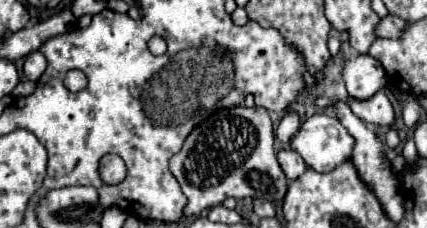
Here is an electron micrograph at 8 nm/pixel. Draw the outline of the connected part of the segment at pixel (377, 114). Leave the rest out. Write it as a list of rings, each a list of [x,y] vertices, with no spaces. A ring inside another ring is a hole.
[[[384,90],[376,92],[370,100],[358,102],[348,98],[348,104],[352,108],[352,112],[364,120],[366,124],[376,124],[376,126],[390,126],[394,122],[394,108],[386,96]]]

